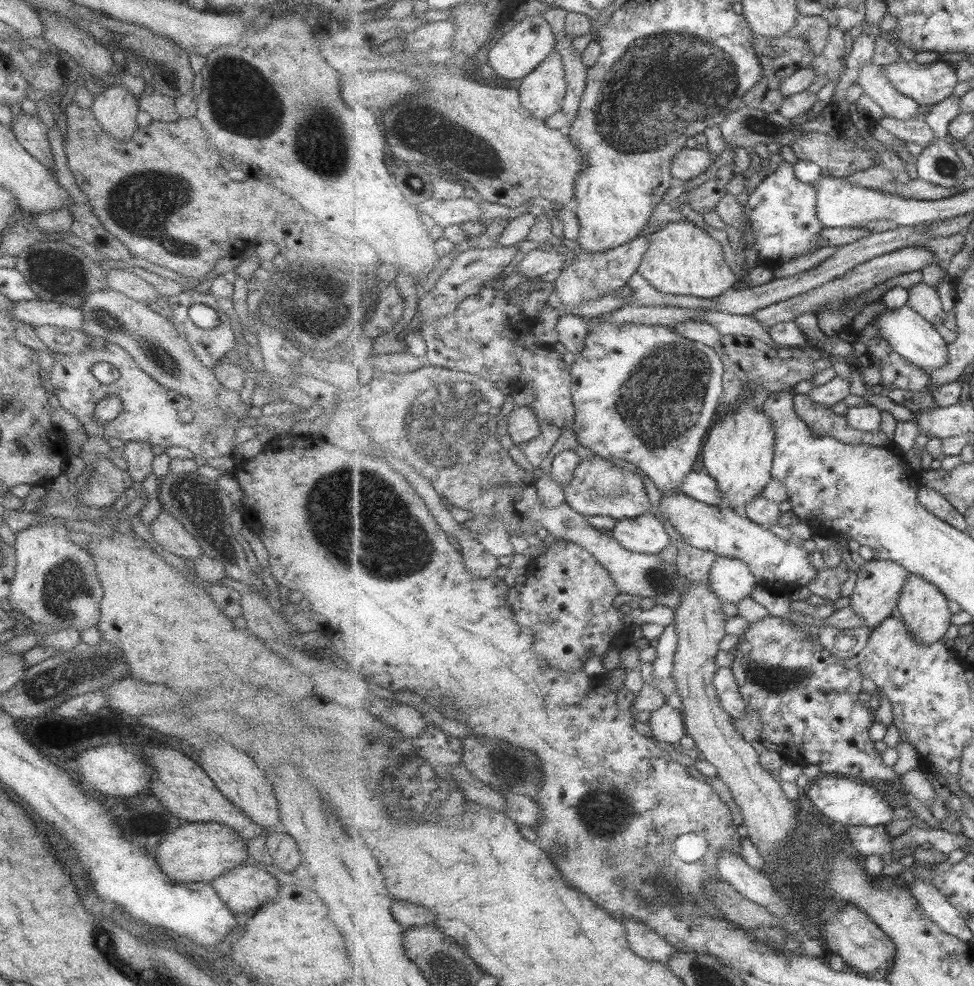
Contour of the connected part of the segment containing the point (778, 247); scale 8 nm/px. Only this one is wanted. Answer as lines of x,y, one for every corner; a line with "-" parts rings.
775,159
773,168
756,186
745,207
754,234
754,248
765,260
770,260
768,266
771,270
822,247
817,244
817,236
826,226
818,217
817,202
815,186
801,182
793,164

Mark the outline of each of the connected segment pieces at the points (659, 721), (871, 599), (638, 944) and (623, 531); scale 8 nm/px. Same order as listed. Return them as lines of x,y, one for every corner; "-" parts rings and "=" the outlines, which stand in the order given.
666,703
650,714
648,726
656,739
673,746
687,734
682,709
673,708
=
877,560
866,561
865,565
857,572
857,583
850,597
850,606
854,611
866,620
867,626
875,629
886,620
897,613
898,604
902,590
910,577
907,570
897,561
=
627,917
621,921
627,927
630,946
640,957
650,961
667,963
678,951
667,939
656,934
643,921
635,917
=
651,512
619,521
612,534
623,548
631,552
659,554
671,544
665,520

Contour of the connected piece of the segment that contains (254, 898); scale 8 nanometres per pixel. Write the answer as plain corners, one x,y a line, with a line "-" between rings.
249,863
235,866
209,884
235,914
245,914
249,910
255,914
257,908
276,897
280,886
273,877
273,870

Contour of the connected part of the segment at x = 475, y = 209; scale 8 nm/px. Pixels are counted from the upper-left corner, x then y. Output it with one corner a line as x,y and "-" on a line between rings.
457,198
454,200
427,200
421,204
421,210
431,216
431,204
433,204
433,218
439,226
449,228
450,226
462,225
470,220
481,221
481,206
478,198

